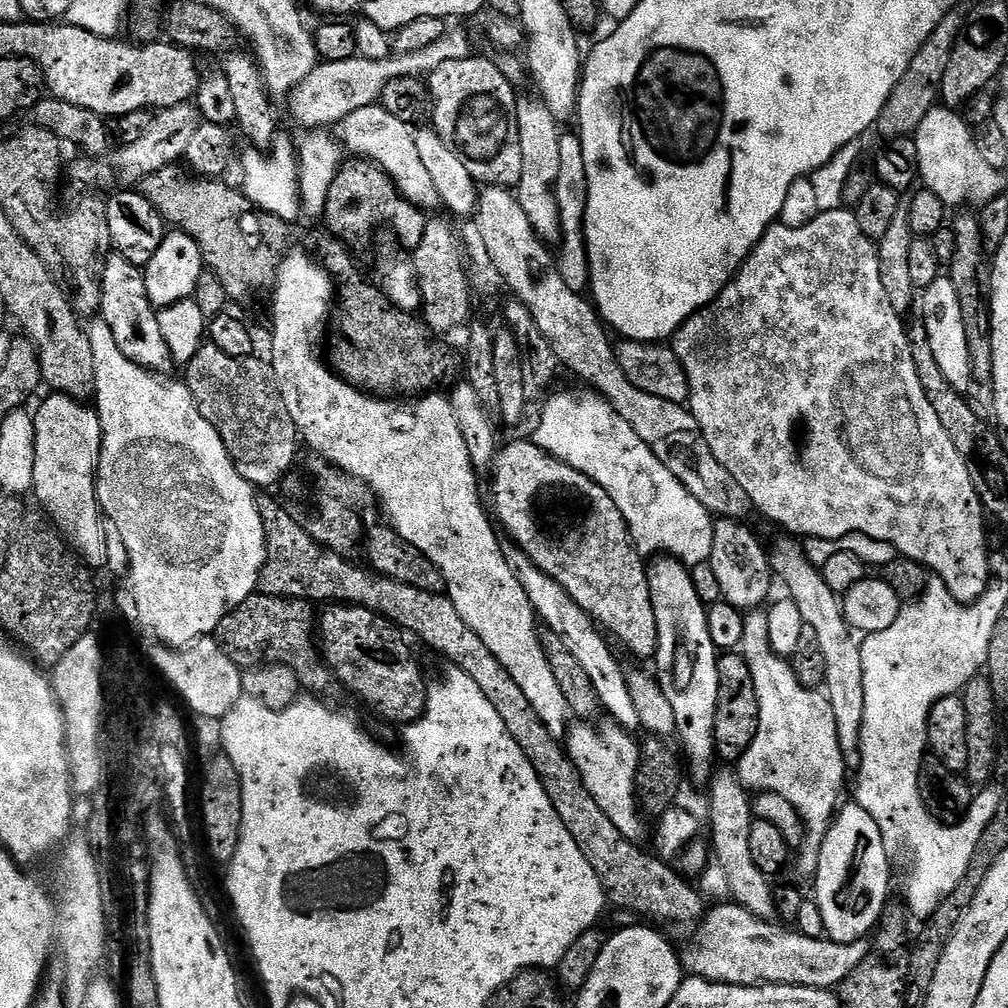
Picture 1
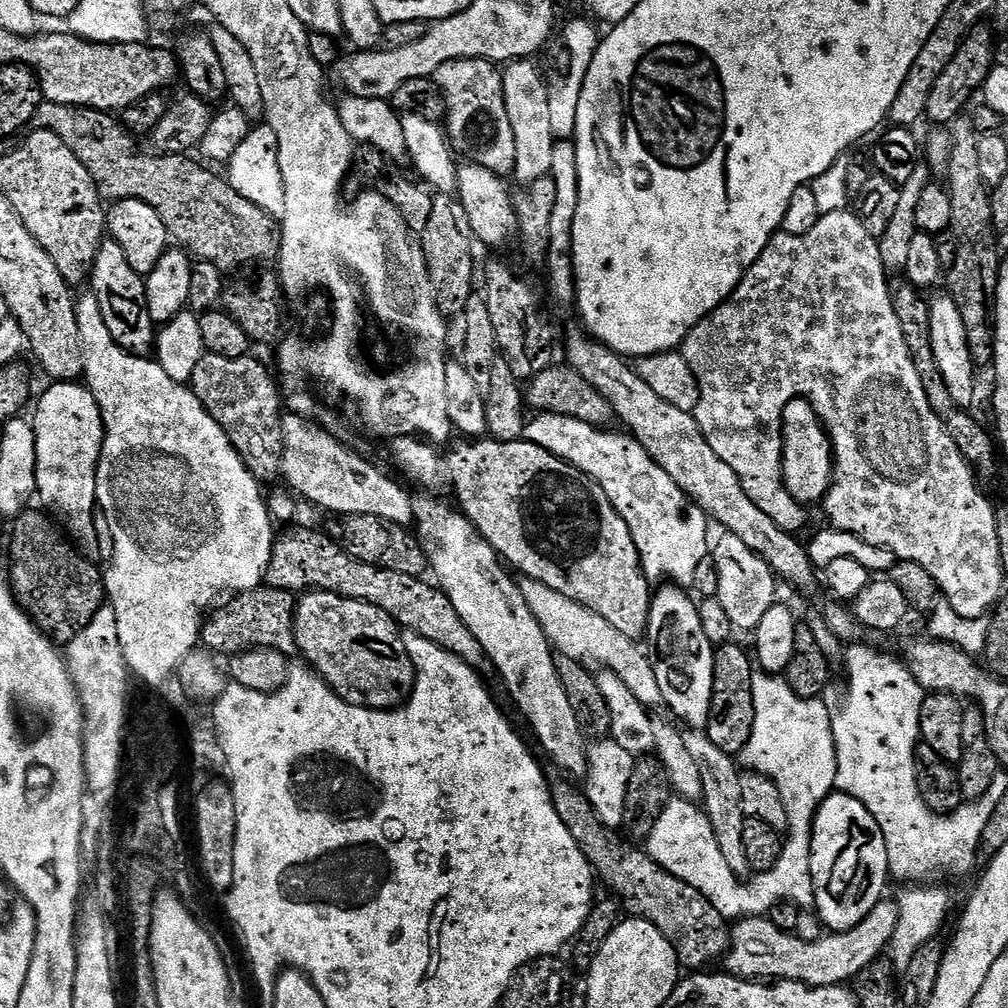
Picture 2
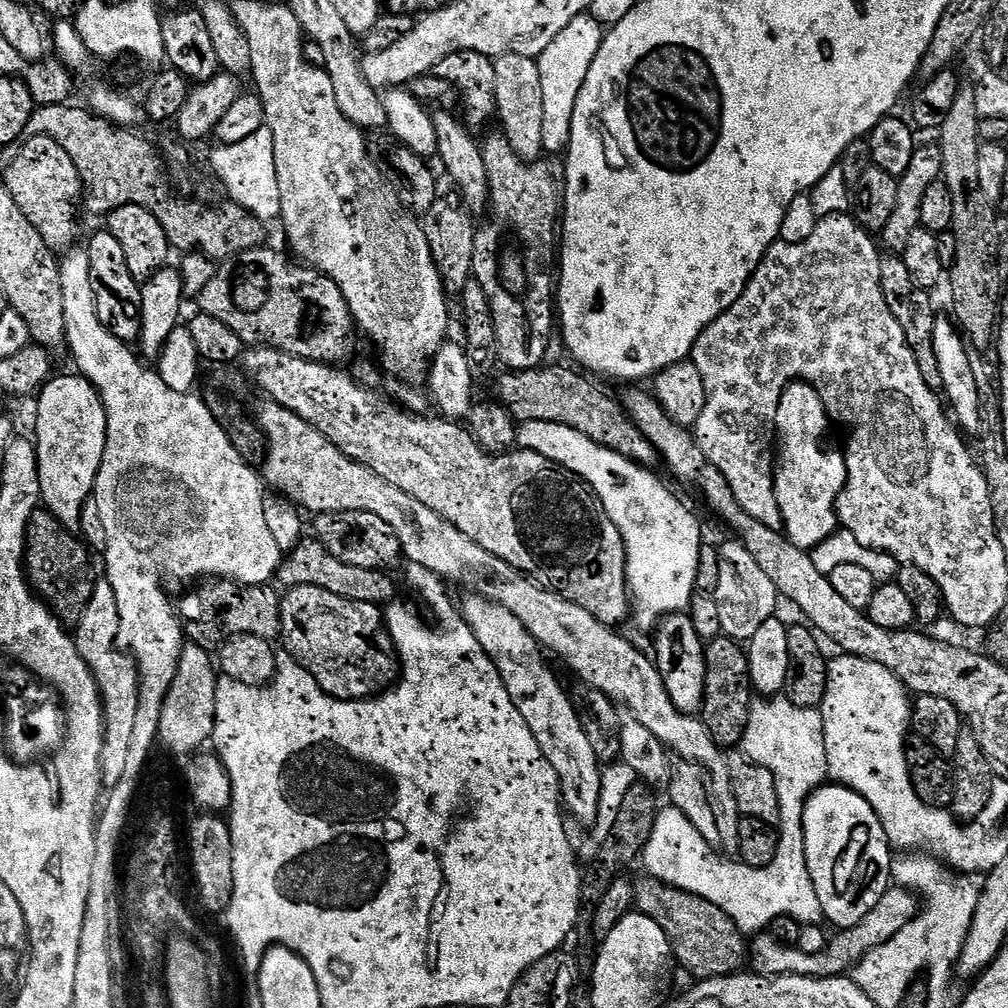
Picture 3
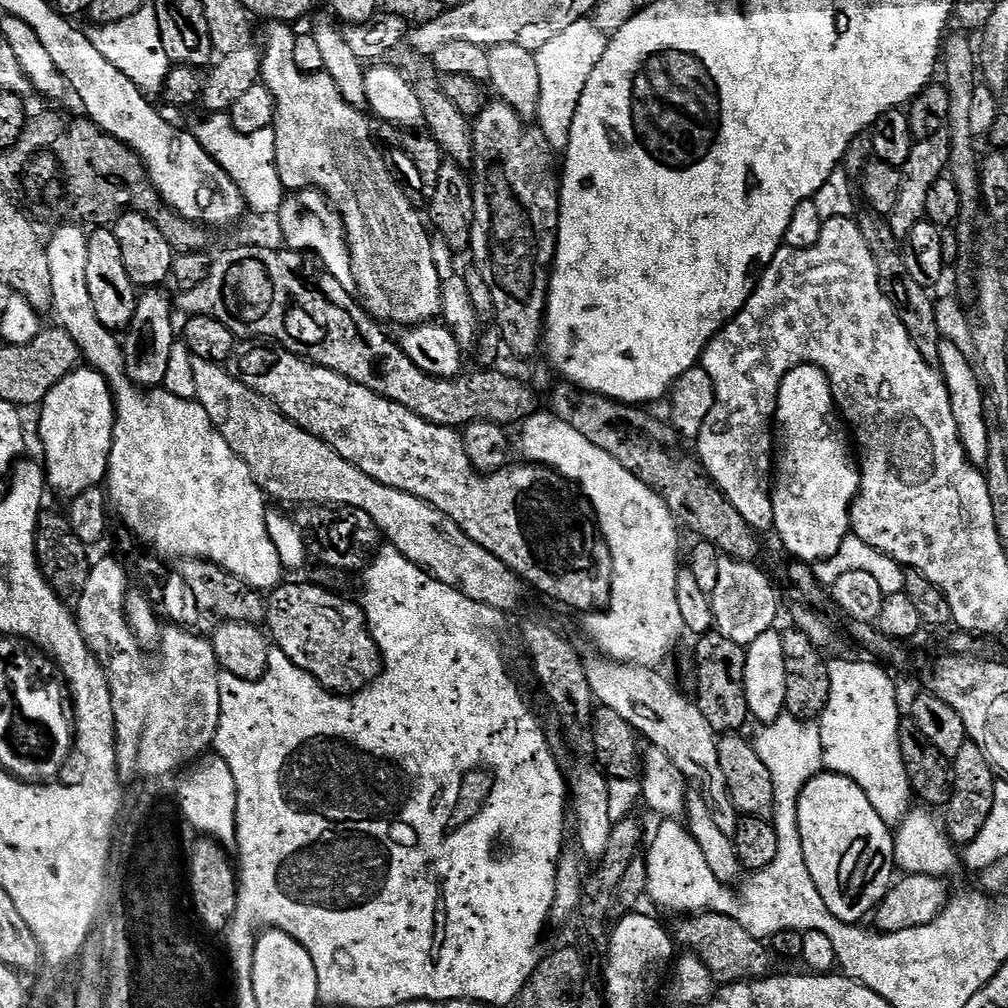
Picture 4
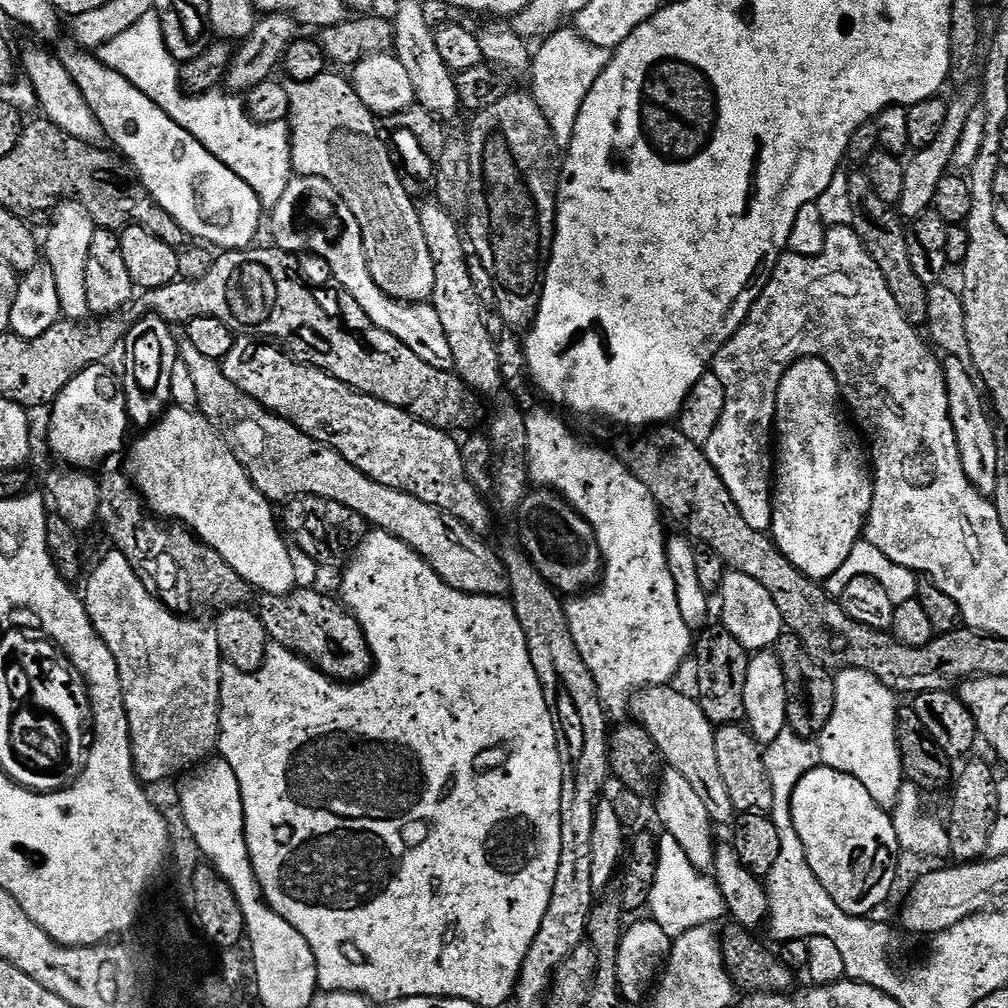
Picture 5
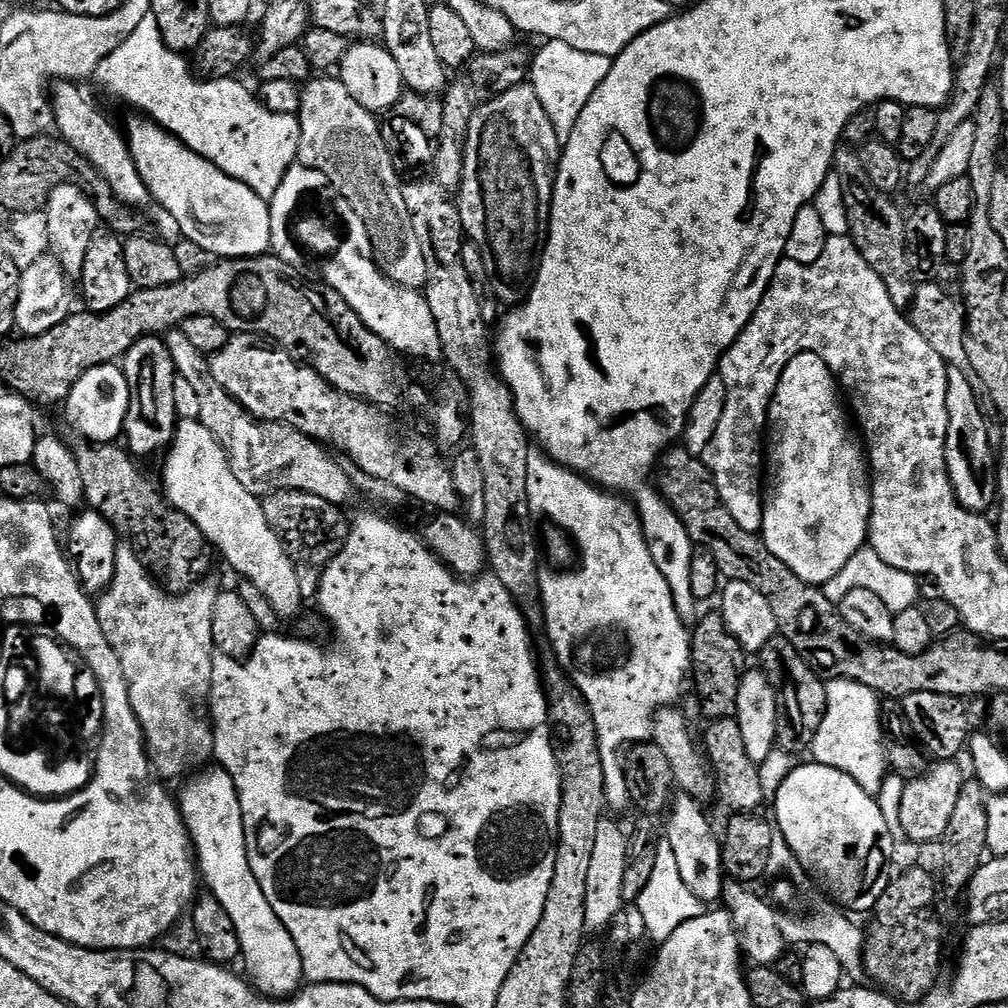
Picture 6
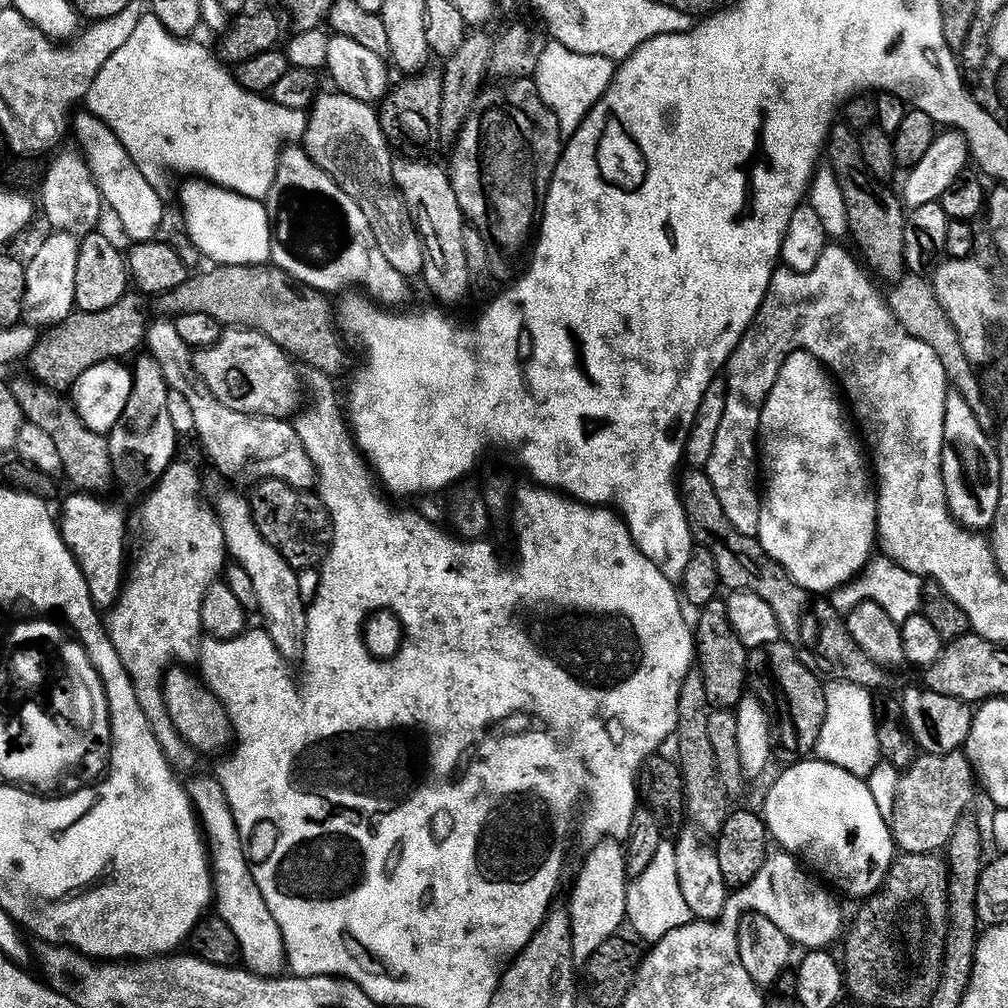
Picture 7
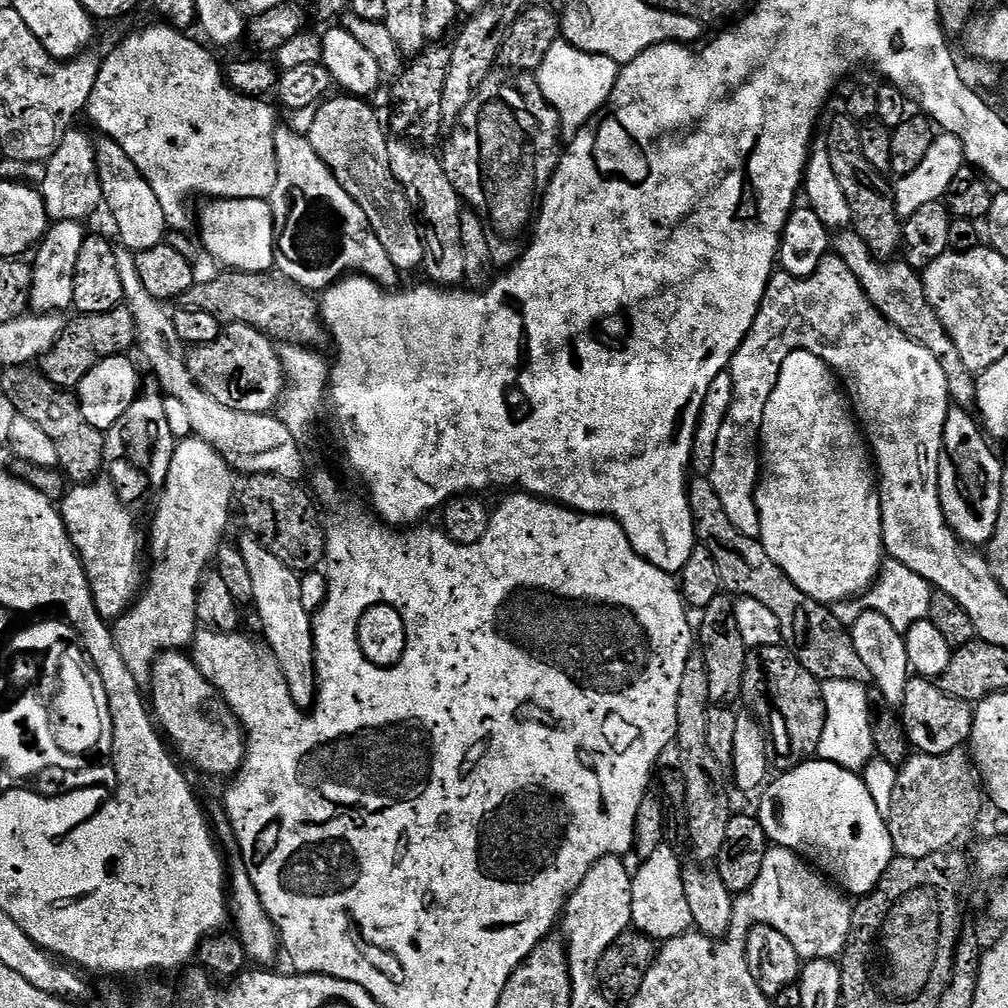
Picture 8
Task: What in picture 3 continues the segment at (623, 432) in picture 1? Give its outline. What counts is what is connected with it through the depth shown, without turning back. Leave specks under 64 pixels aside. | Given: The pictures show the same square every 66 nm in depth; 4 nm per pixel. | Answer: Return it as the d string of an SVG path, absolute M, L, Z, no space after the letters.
M525 420L516 429L516 444L558 462L575 476L582 476L593 488L610 520L622 534L627 558L626 586L629 590L631 621L642 632L651 633L660 620L671 612L685 611L697 591L696 575L700 557L700 520L652 473L651 467L637 464L631 456L607 448L566 424L550 420Z

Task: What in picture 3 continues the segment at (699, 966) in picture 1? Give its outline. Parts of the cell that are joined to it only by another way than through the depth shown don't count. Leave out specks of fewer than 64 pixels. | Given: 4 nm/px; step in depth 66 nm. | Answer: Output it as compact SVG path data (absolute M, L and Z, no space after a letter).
M899 886L889 887L888 892L878 898L878 906L874 906L874 910L870 910L870 914L866 914L866 918L862 918L862 922L858 922L854 927L837 931L836 937L833 935L829 939L824 952L804 953L797 946L776 941L769 934L757 935L753 939L756 941L751 941L750 944L750 964L753 964L751 967L762 976L843 976L855 968L867 952L882 946L882 942L890 942L890 938L894 938L894 934L898 934L902 926L915 918L921 907L917 893Z

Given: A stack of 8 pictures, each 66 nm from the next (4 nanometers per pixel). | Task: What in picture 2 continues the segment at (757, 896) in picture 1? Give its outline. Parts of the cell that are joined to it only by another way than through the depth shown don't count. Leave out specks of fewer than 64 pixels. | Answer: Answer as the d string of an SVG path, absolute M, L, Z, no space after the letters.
M688 730L685 733L684 748L692 759L689 761L701 770L704 791L702 807L714 826L714 838L718 838L718 850L722 850L730 870L734 870L736 876L747 877L750 869L746 862L746 845L742 838L746 817L742 810L741 769L733 757L727 756L722 750L718 750L718 746L714 746L714 742L710 742L707 731Z

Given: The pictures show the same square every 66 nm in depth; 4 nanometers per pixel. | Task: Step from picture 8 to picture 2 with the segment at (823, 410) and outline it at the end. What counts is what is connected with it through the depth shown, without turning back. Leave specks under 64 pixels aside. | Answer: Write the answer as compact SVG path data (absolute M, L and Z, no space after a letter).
M803 398L791 400L784 411L784 486L801 504L811 505L811 500L823 501L832 484L832 442L821 424L818 414Z

